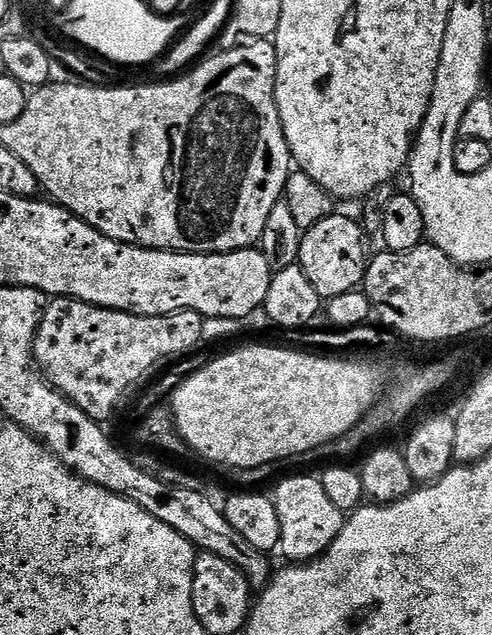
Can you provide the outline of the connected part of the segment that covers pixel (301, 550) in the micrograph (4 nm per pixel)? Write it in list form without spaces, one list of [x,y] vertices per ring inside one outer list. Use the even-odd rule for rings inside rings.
[[[312,474],[295,475],[286,477],[277,486],[276,492],[271,493],[274,506],[278,510],[278,526],[282,526],[278,552],[279,555],[282,554],[288,559],[285,561],[292,564],[307,564],[309,560],[317,560],[319,556],[328,551],[328,547],[335,542],[342,530],[346,514],[342,510],[338,510],[338,506],[334,506],[334,502],[330,502],[330,497],[326,494],[326,490],[322,490],[322,482],[319,478]]]

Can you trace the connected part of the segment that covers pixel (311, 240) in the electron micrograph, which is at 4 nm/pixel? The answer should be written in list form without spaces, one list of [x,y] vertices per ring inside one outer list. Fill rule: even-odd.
[[[333,214],[322,218],[318,226],[310,226],[302,235],[299,266],[318,290],[321,301],[327,302],[338,294],[360,288],[364,282],[364,271],[368,269],[370,251],[364,241],[365,229],[359,219]]]

